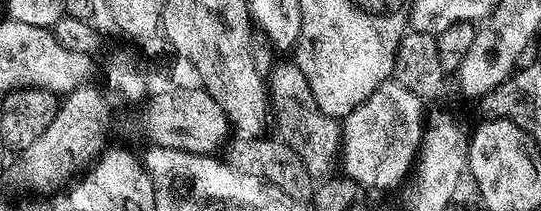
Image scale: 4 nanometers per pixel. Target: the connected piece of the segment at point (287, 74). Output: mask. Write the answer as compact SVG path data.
M295 62L275 65L273 73L268 73L267 87L271 114L275 124L277 120L278 132L276 133L279 138L284 144L291 146L291 150L295 150L299 158L303 158L303 166L311 170L314 178L324 177L326 175L324 172L332 164L334 167L341 150L341 124L338 117L328 116L323 114L323 110L319 110L319 102L315 102L315 94L311 94L307 77Z

